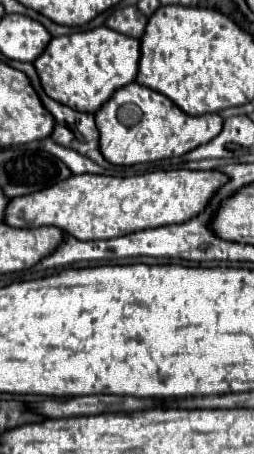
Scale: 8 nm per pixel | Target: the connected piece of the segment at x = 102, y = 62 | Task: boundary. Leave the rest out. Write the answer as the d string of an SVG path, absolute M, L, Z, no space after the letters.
M97 27L91 31L79 31L73 35L53 37L41 57L33 63L45 93L77 111L97 113L113 93L135 81L141 57L141 41L115 33L109 27Z

